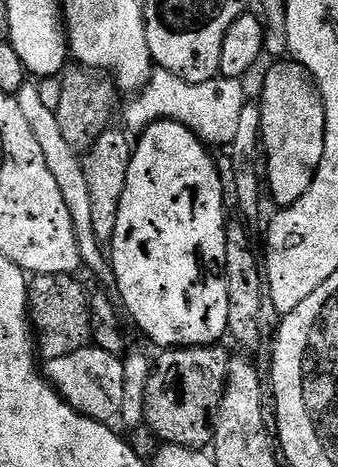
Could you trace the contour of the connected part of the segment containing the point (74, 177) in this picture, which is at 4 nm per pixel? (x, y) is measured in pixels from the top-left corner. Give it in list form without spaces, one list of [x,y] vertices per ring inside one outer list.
[[[24,83],[17,92],[16,99],[20,114],[24,114],[28,126],[32,126],[32,134],[36,134],[36,142],[40,142],[40,150],[44,153],[44,162],[48,164],[48,170],[52,172],[52,178],[56,180],[56,186],[64,196],[64,206],[72,216],[72,226],[76,230],[76,246],[80,250],[85,271],[90,271],[100,283],[113,285],[114,266],[110,263],[103,245],[96,238],[96,230],[92,230],[92,198],[88,195],[88,178],[84,178],[82,156],[71,150],[60,130],[60,122],[56,122],[54,112],[48,110],[48,106],[43,106],[37,83]]]

